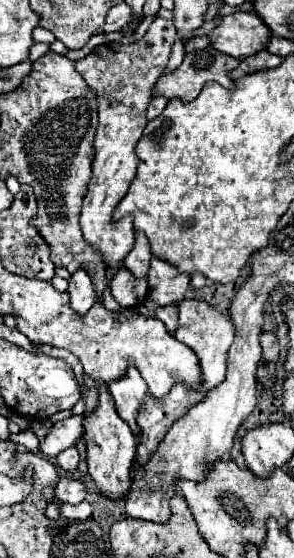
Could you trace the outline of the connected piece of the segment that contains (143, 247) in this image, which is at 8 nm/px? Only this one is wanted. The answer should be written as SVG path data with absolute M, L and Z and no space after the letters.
M136 232L136 244L134 244L134 248L130 250L130 254L126 256L124 266L126 266L136 278L142 278L142 276L148 274L150 258L152 258L152 252L150 252L150 242L148 242L148 238L146 238L142 232Z

